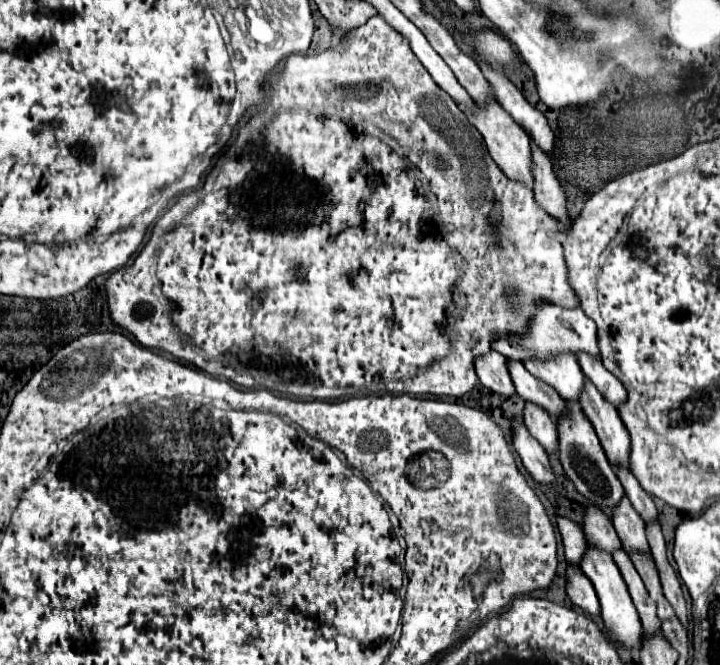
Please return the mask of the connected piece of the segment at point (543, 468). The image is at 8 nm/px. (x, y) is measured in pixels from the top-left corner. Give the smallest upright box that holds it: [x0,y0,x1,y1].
[512,418,556,486]

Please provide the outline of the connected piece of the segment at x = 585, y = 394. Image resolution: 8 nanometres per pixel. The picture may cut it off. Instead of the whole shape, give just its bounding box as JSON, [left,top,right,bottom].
[578,378,630,466]

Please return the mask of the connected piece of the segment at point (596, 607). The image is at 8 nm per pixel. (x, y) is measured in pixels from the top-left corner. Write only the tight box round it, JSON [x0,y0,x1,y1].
[566,564,600,616]

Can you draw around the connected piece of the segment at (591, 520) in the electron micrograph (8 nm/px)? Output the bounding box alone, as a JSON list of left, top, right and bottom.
[582,506,622,552]

